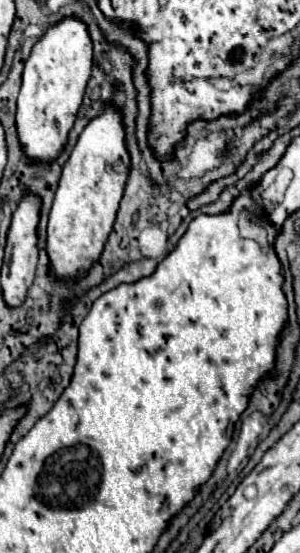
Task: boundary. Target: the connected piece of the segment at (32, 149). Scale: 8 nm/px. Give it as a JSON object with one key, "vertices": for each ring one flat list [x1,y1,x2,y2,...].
{"vertices":[[66,16,60,22,48,26,24,64,22,90,18,96,18,136,26,156,32,162,52,162,64,148,68,132,82,104,90,72,92,38,88,26,74,16]]}

